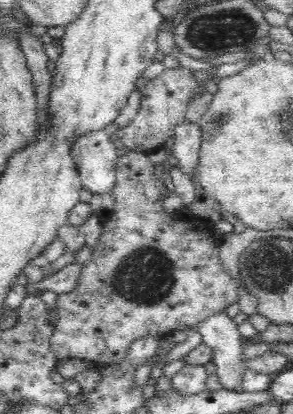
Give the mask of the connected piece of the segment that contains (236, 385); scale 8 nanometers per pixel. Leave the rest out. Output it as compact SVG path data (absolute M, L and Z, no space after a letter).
M225 310L209 316L199 323L198 329L203 343L213 352L212 362L217 366L219 383L227 391L241 392L247 368L241 360L245 341Z

